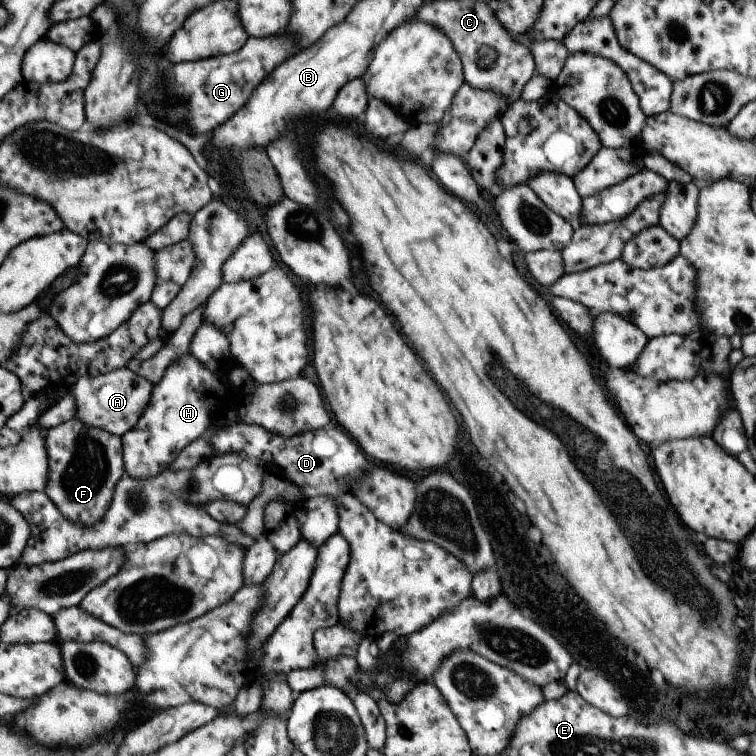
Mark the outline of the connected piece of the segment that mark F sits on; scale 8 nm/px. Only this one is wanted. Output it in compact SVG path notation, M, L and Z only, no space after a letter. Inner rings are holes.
M73 418L46 430L43 440L48 464L43 492L53 501L63 518L71 518L69 522L77 520L75 524L81 524L83 528L93 526L109 508L115 484L124 474L121 437L85 426Z

